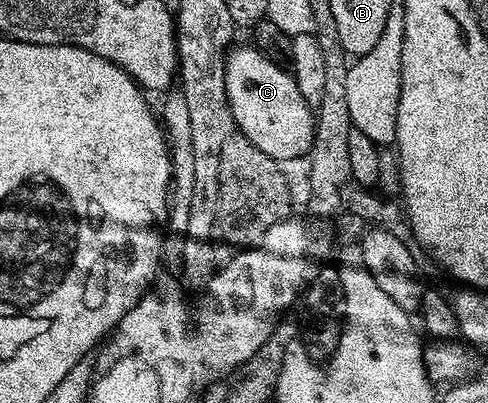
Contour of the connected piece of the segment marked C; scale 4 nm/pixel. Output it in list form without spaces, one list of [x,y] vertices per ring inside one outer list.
[[[240,46],[227,51],[224,59],[224,79],[226,80],[226,96],[230,104],[232,119],[236,122],[236,130],[244,134],[254,148],[266,152],[275,162],[287,164],[295,158],[300,158],[312,149],[312,142],[316,139],[316,116],[313,107],[298,92],[298,84],[292,79],[291,73],[284,70],[276,62],[271,62],[260,50],[252,46]]]

